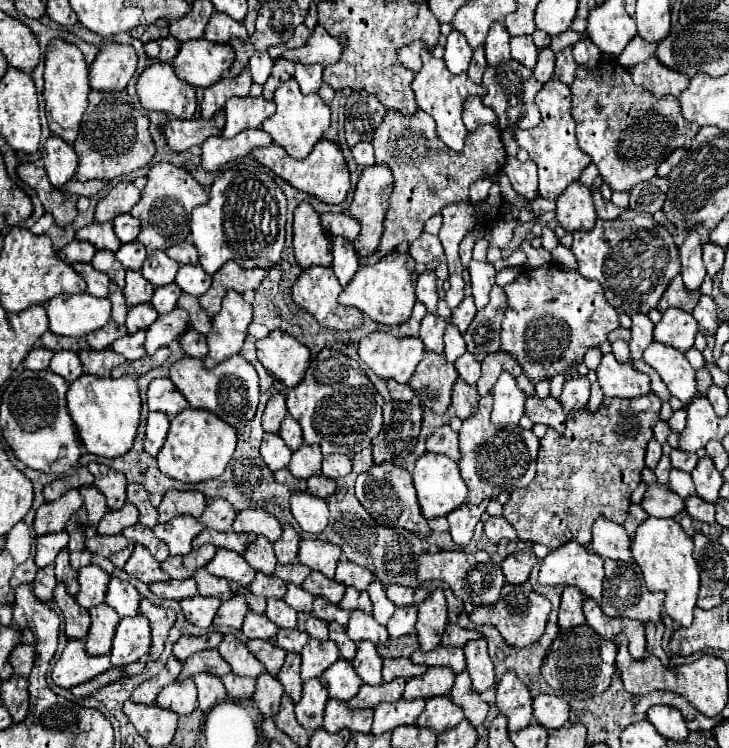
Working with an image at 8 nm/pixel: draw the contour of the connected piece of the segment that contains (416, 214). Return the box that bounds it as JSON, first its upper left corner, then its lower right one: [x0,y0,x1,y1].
[364,110,506,264]

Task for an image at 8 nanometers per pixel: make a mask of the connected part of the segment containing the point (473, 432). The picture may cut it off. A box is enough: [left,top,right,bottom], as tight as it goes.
[458,396,540,504]

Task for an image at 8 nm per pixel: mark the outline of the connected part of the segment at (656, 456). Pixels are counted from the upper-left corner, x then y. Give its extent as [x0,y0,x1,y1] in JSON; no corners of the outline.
[646,438,662,470]

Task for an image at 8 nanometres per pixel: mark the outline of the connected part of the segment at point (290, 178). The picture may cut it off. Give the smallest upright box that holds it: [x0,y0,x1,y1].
[252,140,350,204]

